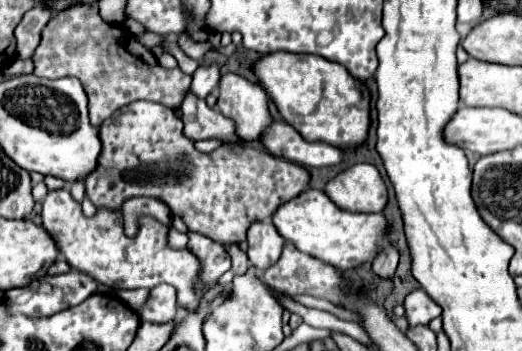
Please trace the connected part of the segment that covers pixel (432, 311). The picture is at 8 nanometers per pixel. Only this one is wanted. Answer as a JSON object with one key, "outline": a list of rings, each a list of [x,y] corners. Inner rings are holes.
{"outline":[[[415,289],[405,297],[405,315],[409,327],[427,325],[431,319],[441,315],[441,307],[437,307],[437,303],[423,289]]]}

